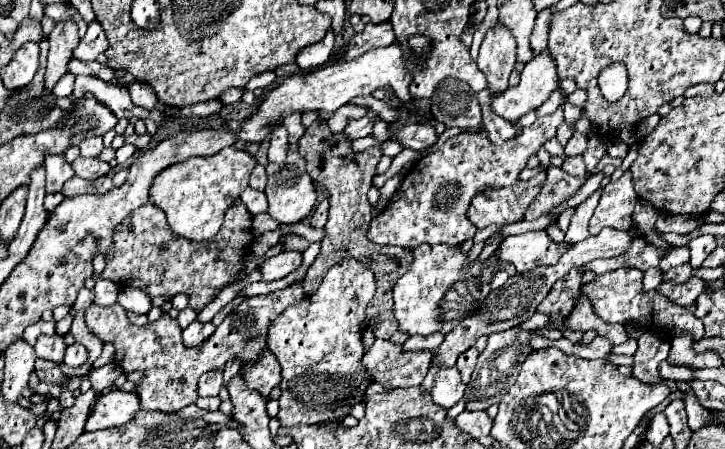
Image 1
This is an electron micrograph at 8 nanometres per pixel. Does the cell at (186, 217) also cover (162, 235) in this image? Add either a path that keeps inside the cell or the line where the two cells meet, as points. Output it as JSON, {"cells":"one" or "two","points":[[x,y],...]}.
{"cells":"two","points":[[156,206],[161,208],[164,214],[166,214],[168,224],[175,235],[193,240],[194,242],[200,242]]}

